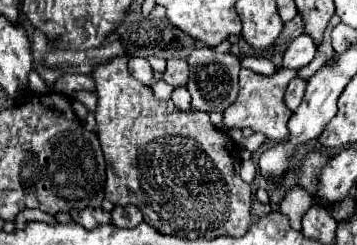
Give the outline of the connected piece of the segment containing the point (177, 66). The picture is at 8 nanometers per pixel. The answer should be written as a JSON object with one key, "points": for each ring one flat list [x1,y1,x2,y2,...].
{"points":[[168,59,168,67,166,67,162,79,172,87,186,85,186,81,188,81,188,61,186,59]]}

